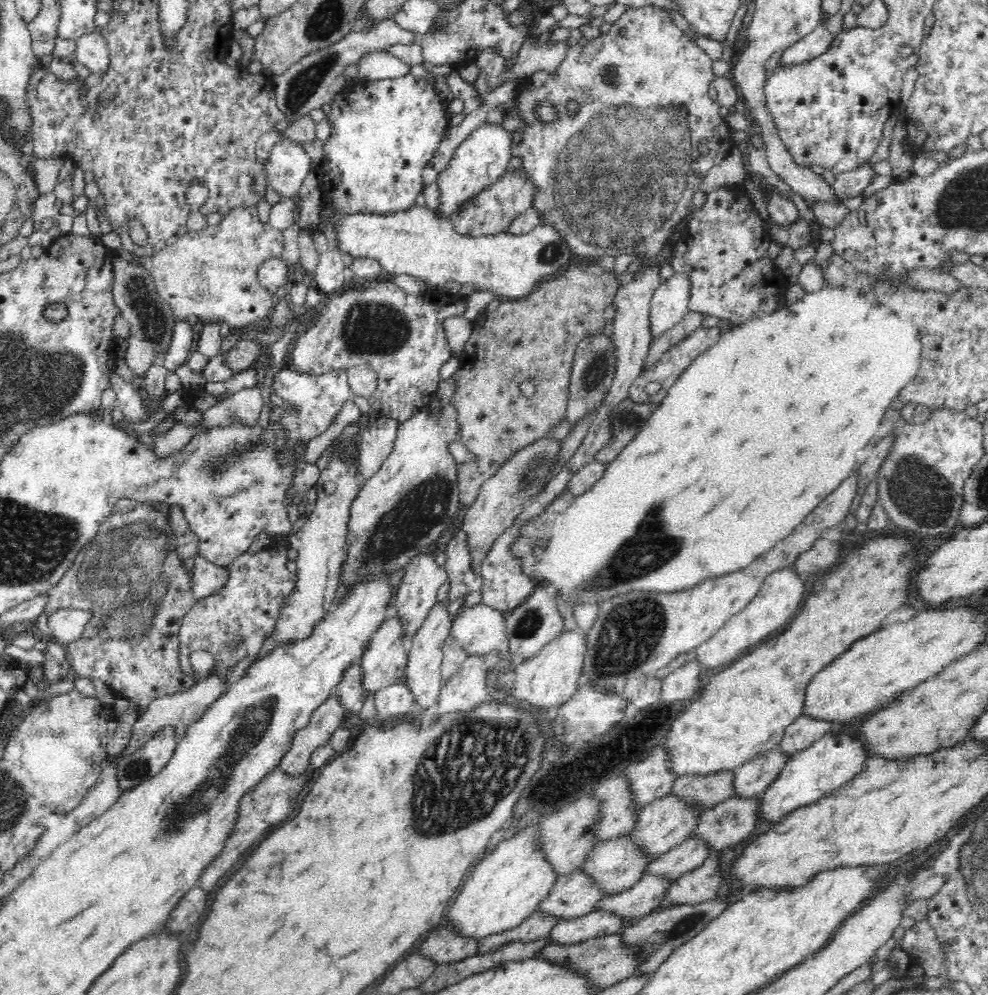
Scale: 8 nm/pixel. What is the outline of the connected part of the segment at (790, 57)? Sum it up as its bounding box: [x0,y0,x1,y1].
[777,24,832,66]

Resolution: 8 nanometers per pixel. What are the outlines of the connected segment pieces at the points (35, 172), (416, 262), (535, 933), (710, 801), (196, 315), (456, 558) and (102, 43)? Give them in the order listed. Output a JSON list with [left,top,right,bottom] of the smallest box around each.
[[19,146,65,194],[333,206,573,299],[478,912,561,953],[672,769,736,808],[129,205,283,328],[443,530,481,602],[73,30,109,72]]

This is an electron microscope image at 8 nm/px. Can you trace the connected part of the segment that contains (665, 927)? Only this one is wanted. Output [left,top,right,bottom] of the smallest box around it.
[622,898,728,974]

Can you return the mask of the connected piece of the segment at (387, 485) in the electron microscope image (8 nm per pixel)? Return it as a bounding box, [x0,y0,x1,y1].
[334,379,460,606]

